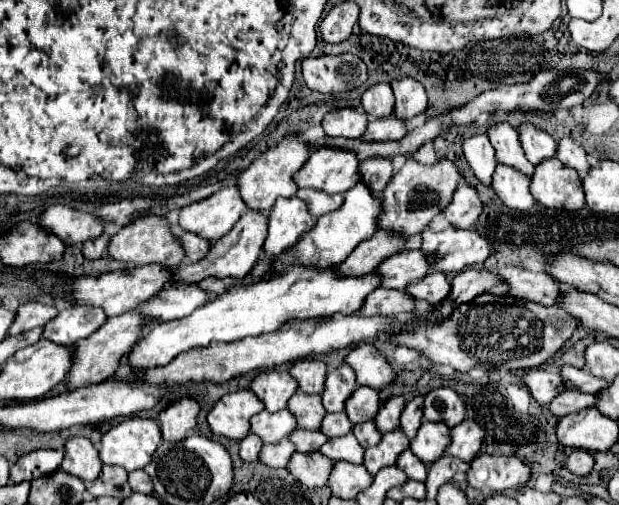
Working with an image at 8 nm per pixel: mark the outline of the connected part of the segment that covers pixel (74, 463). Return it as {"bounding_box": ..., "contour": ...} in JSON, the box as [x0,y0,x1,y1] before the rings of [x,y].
{"bounding_box":[62,437,102,483],"contour":[[[72,437],[66,441],[66,453],[62,459],[62,469],[70,475],[80,477],[90,483],[100,475],[102,463],[96,447],[86,437]]]}

